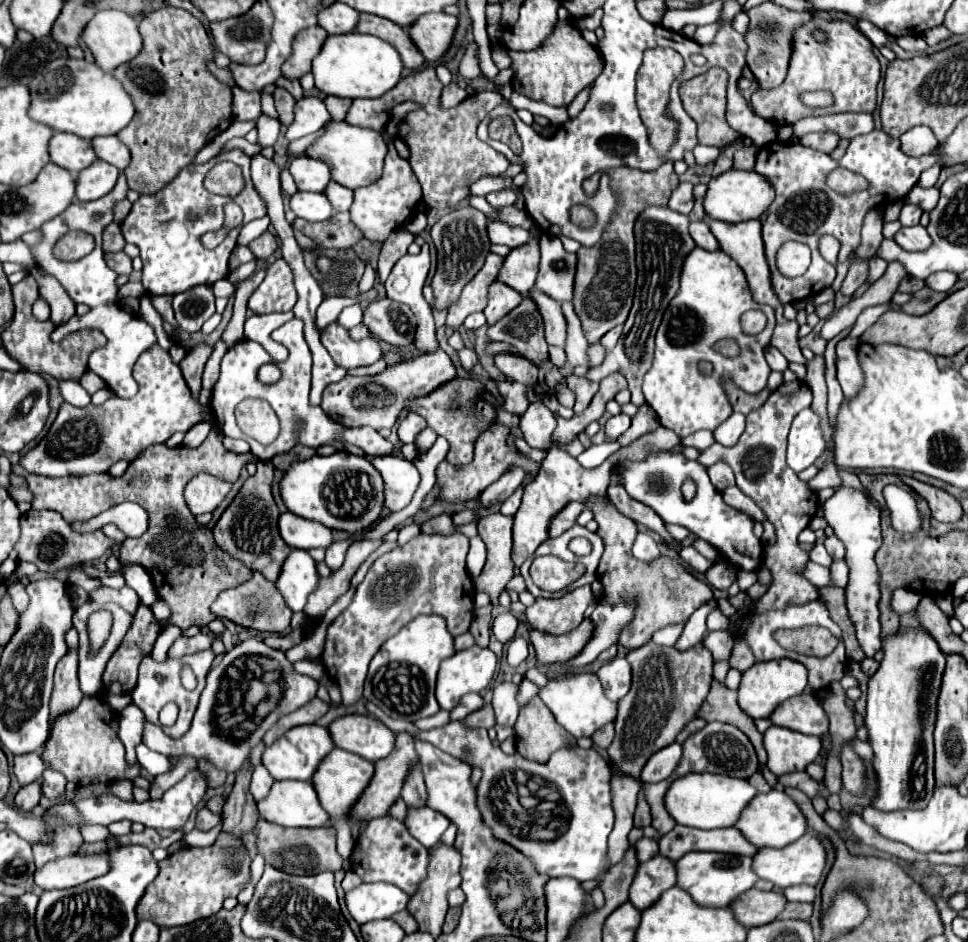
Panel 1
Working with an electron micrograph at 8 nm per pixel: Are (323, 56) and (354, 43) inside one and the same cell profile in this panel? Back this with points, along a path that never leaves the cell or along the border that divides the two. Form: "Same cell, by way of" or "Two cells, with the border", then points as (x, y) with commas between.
Same cell, by way of (334, 54)

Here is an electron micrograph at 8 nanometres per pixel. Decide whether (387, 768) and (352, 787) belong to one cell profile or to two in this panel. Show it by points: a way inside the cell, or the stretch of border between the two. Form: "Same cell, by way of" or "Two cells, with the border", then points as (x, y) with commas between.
Two cells, with the border (350, 815), (354, 805), (358, 803), (359, 796), (362, 796), (363, 792), (366, 791), (367, 784), (370, 784), (371, 778), (374, 776), (374, 763)

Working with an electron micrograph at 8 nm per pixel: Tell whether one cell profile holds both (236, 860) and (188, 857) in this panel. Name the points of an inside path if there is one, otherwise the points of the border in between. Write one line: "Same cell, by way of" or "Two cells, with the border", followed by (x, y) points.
Same cell, by way of (212, 863)

